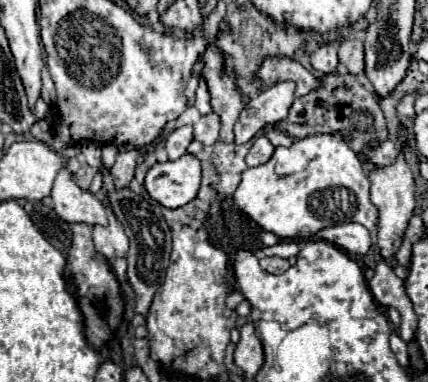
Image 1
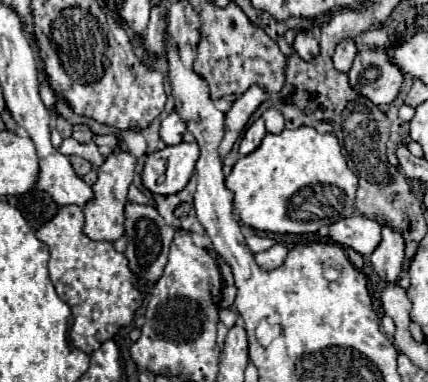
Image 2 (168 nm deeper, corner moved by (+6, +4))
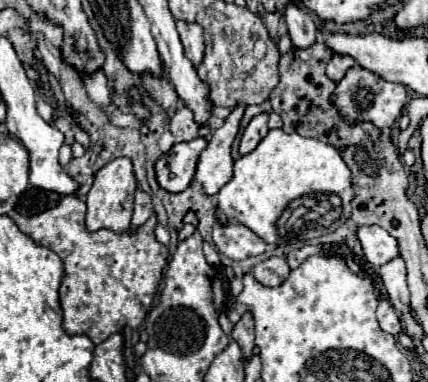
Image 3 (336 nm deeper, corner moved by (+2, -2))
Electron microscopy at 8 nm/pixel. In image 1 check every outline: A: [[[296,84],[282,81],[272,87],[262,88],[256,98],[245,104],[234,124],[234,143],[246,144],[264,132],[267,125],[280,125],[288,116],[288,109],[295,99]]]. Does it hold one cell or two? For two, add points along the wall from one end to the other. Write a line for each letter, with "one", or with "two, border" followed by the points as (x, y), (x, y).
A: one

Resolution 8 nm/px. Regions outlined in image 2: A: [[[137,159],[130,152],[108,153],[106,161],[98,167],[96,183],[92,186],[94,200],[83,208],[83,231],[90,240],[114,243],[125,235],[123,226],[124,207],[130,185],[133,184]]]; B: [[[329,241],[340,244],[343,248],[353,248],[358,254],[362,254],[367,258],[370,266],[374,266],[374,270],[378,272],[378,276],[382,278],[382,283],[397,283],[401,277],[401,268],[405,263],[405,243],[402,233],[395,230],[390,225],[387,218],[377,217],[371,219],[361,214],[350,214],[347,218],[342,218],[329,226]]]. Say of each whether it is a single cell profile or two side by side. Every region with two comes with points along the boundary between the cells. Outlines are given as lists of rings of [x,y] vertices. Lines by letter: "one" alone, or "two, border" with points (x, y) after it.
A: one
B: two, border (376, 219), (381, 237), (367, 259)

